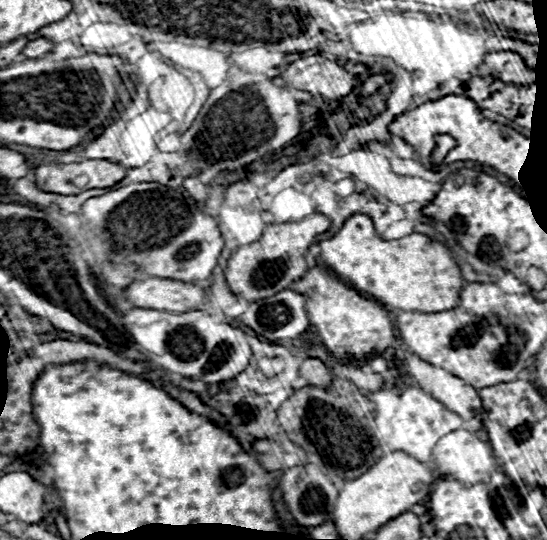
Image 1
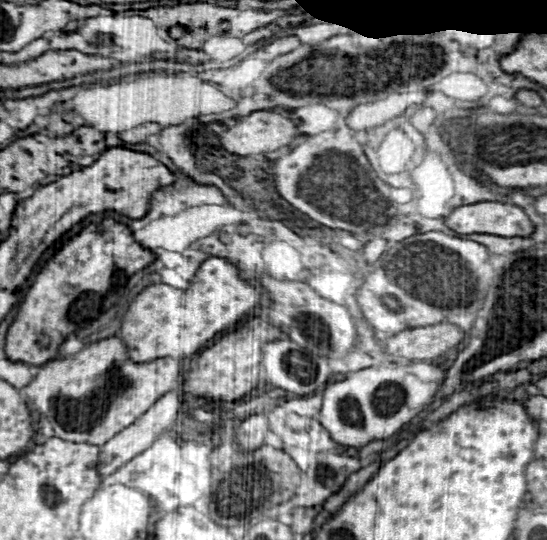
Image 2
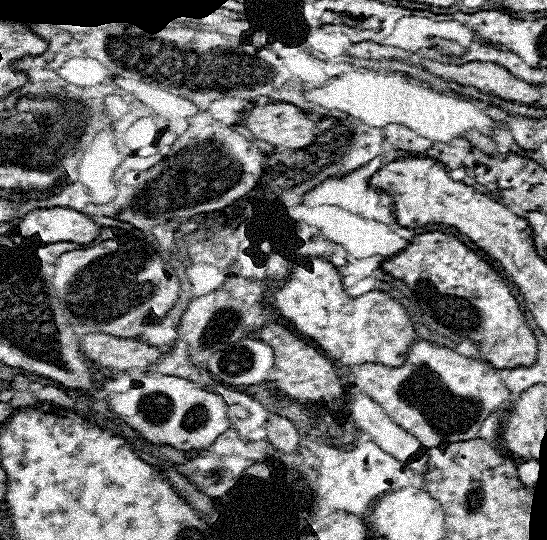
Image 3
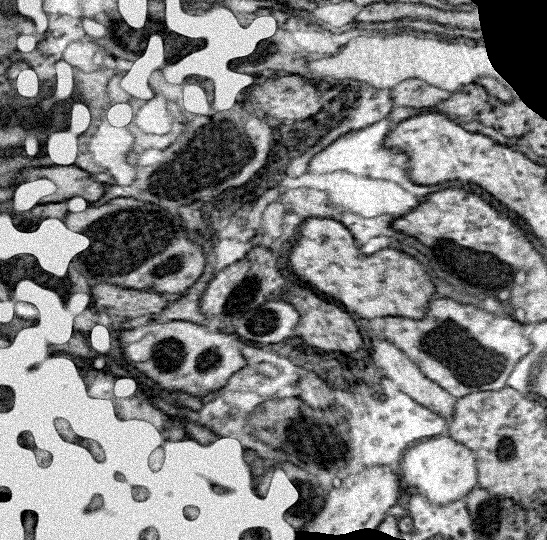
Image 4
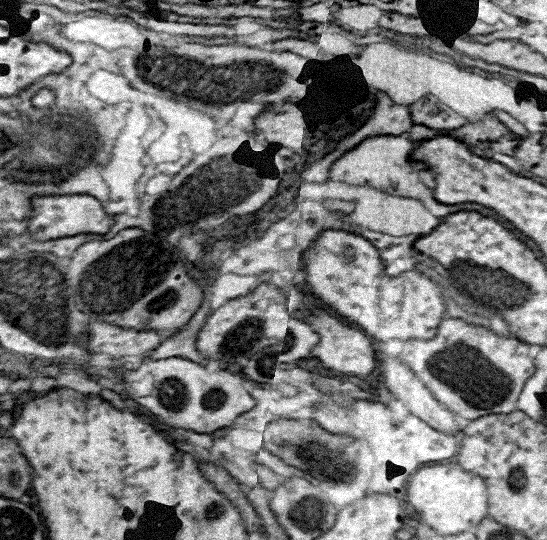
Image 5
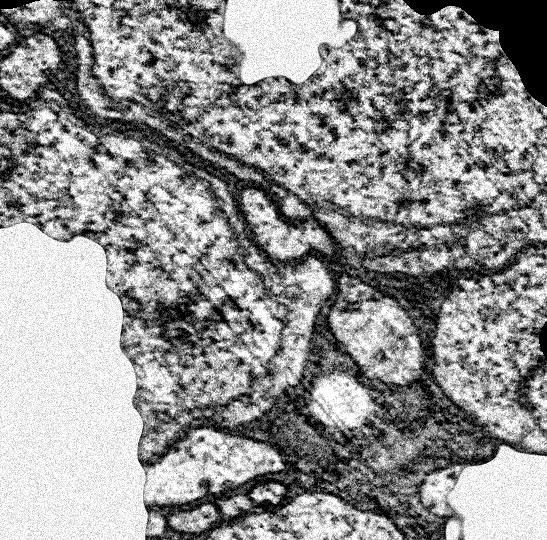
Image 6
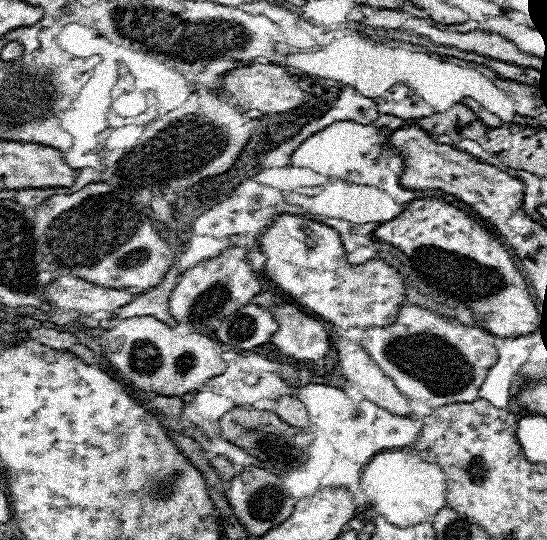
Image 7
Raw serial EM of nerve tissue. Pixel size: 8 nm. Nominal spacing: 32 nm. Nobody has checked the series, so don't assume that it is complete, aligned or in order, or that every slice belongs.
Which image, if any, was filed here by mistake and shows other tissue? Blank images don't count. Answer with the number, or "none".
6

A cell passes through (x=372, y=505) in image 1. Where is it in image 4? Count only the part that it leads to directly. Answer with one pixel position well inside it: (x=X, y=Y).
(x=358, y=505)

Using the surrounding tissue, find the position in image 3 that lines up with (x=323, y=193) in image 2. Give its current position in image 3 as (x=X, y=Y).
(x=218, y=178)

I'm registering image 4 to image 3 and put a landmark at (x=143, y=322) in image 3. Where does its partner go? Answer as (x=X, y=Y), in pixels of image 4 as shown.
(x=158, y=273)

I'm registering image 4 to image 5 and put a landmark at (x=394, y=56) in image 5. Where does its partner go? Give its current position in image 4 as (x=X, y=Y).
(x=375, y=47)

